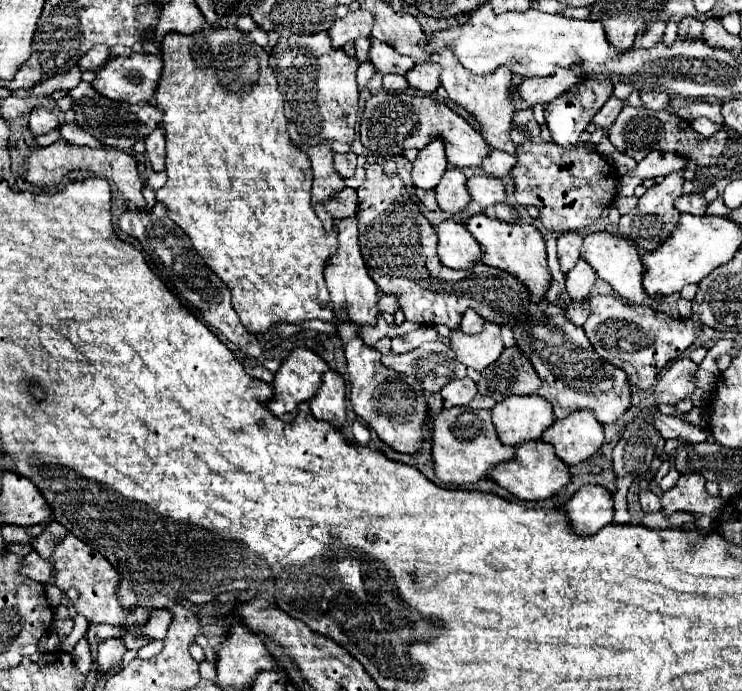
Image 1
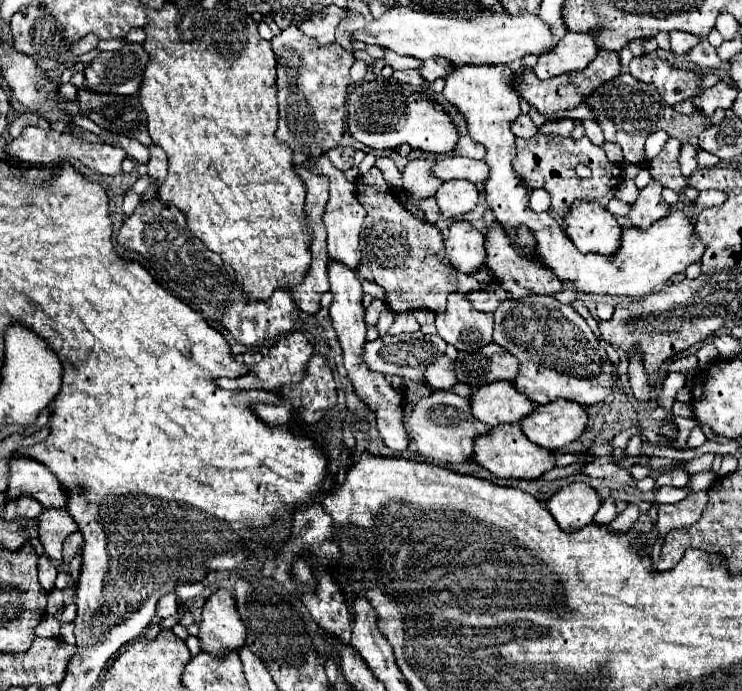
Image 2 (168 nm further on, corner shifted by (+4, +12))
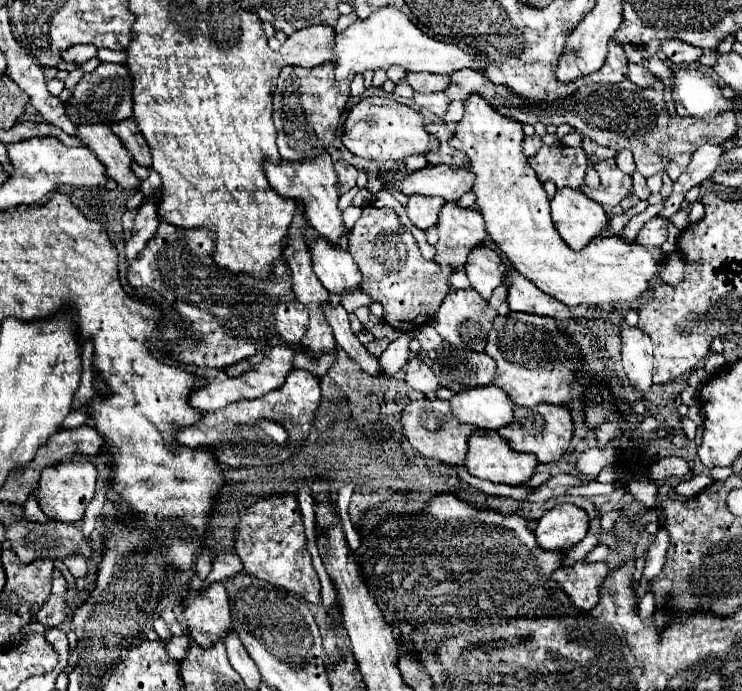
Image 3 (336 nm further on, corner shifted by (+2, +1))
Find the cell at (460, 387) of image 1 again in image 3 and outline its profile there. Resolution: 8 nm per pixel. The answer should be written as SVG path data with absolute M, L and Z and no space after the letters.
M411 357L411 361L405 365L405 381L409 387L425 393L431 399L437 397L437 389L441 387L437 375L425 363L417 361L415 357Z

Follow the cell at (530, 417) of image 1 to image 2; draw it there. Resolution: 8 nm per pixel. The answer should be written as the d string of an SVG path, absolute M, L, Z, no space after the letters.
M491 382L471 390L471 414L487 426L519 422L535 404L527 400L511 382Z

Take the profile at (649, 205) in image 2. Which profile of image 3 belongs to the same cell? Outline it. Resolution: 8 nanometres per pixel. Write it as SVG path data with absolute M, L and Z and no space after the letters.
M663 217L649 219L641 227L639 235L635 237L635 241L645 247L661 247L665 243L665 239L667 239L667 221Z

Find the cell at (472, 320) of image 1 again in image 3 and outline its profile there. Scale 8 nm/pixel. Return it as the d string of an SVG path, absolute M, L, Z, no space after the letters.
M499 285L499 287L493 291L491 299L487 301L487 303L497 311L497 315L509 313L509 307L507 307L507 303L505 303L505 295L507 295L507 287L505 287L505 285Z

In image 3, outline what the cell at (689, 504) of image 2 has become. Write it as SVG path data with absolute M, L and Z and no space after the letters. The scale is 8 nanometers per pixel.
M659 527L657 535L655 535L655 541L649 547L647 563L645 563L645 569L643 569L643 577L645 579L651 581L653 577L659 575L659 571L663 569L663 563L665 563L667 547L669 547L669 531L665 527Z

